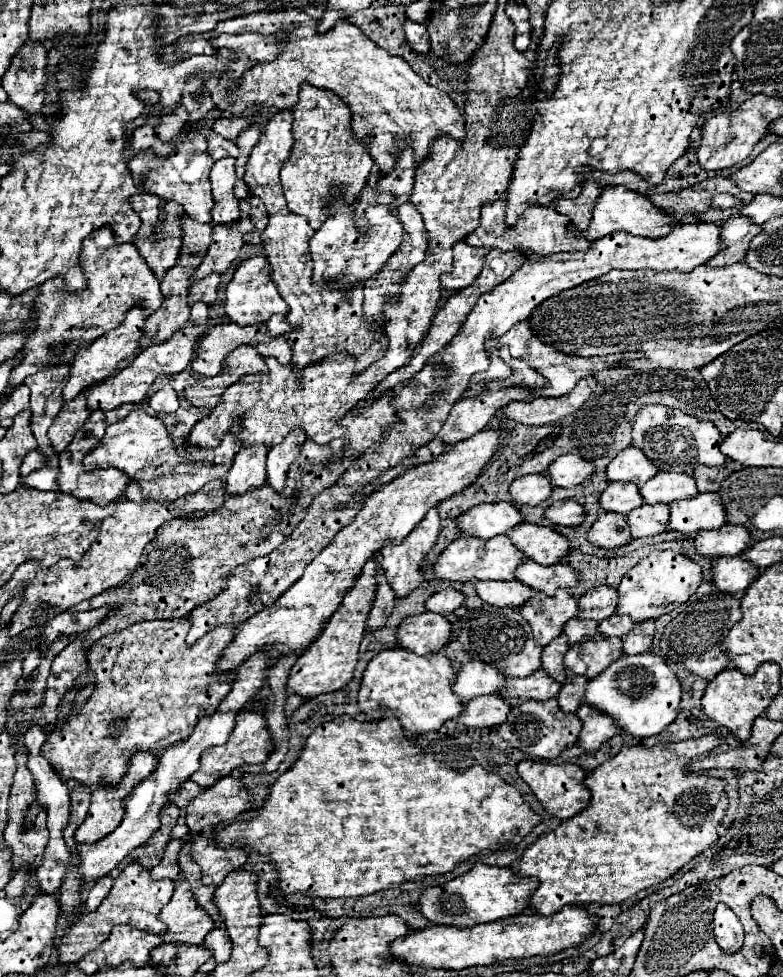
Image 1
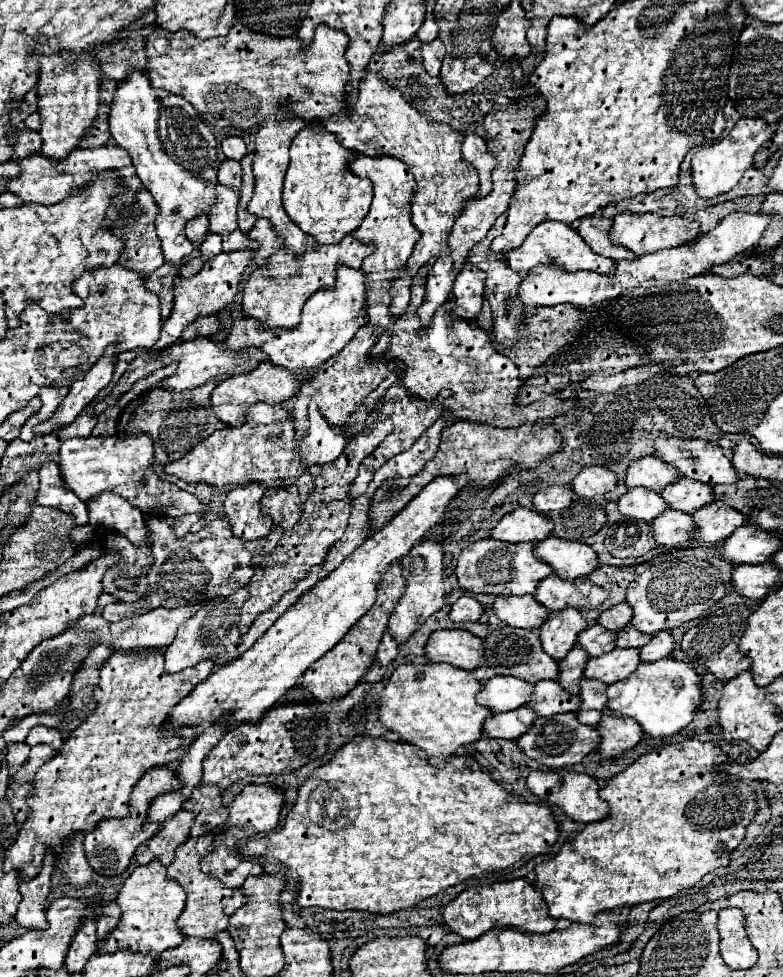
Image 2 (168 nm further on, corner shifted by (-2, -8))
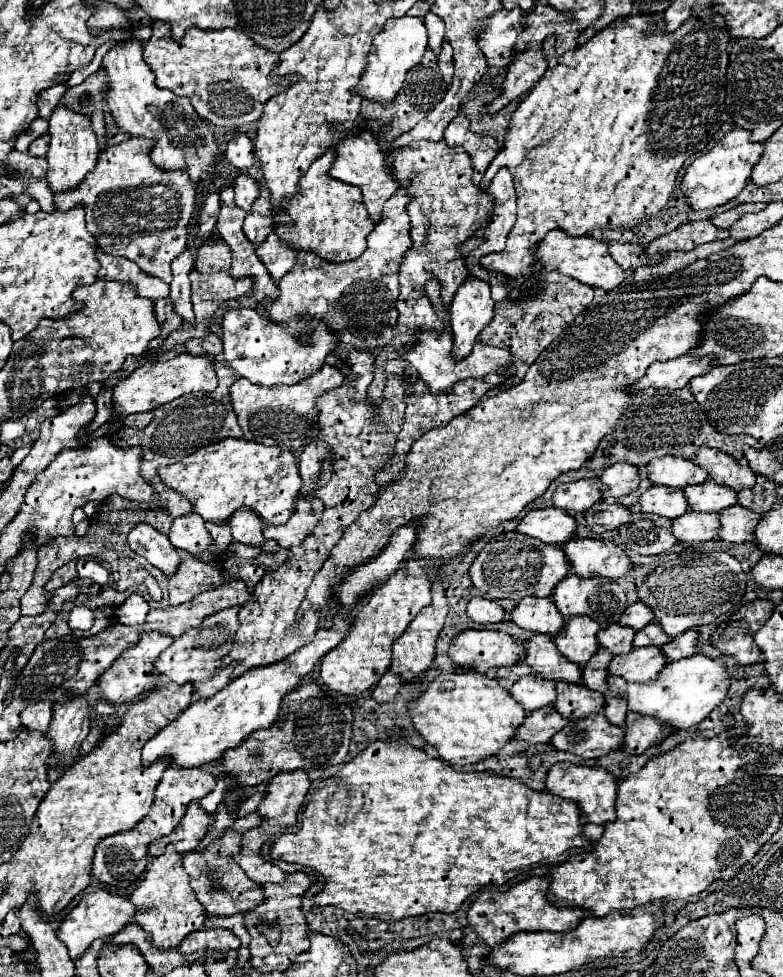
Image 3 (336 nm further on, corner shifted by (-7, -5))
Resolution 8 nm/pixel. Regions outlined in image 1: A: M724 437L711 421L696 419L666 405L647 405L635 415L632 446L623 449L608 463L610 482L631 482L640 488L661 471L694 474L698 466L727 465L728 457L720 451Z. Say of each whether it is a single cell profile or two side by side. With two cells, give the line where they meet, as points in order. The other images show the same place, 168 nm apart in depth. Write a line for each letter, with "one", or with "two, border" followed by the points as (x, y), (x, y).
A: two, border (632, 446), (636, 446), (654, 464), (658, 471)

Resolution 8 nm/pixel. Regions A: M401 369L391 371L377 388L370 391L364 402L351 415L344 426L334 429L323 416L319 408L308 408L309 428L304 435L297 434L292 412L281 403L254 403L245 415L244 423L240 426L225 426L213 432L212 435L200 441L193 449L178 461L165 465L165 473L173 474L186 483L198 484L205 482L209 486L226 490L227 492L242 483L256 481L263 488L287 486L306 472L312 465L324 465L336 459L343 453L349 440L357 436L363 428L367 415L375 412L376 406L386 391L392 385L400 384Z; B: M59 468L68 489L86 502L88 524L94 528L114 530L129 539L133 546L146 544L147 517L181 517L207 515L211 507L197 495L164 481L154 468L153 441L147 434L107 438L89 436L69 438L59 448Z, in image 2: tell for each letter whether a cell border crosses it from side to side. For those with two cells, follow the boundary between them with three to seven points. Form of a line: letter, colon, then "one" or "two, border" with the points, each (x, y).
A: one
B: two, border (85, 501), (101, 491), (112, 490), (126, 498), (147, 516)

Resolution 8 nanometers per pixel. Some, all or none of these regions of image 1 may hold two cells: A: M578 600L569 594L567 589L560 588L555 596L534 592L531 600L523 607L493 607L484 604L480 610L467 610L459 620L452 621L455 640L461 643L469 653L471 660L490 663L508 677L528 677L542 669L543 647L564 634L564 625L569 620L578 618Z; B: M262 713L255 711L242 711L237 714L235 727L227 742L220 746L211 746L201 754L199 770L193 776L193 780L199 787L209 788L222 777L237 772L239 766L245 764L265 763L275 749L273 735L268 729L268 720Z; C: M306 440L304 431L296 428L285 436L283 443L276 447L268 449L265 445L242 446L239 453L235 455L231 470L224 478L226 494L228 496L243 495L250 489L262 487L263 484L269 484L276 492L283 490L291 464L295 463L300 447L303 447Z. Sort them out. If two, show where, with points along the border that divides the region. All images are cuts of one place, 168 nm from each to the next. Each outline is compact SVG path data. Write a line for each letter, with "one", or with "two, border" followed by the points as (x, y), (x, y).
A: two, border (518, 608), (518, 612), (530, 626), (532, 636), (542, 647)
B: one
C: two, border (269, 449), (265, 457), (266, 483)

